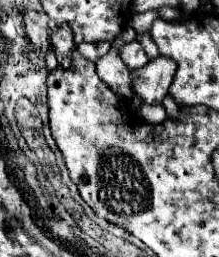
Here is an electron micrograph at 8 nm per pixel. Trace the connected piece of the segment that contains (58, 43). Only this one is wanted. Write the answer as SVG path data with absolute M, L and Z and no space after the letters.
M67 25L53 29L51 35L51 43L53 43L53 51L57 55L57 61L61 67L71 67L71 53L75 49L75 41L73 41L73 33Z

